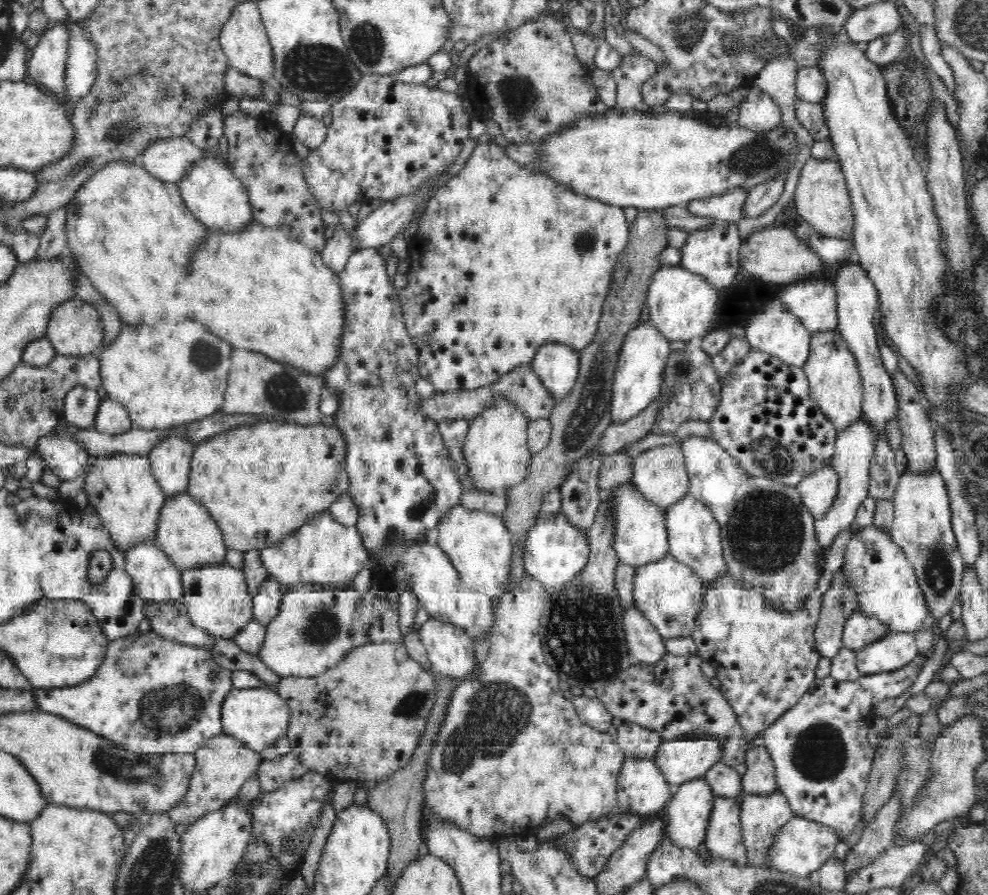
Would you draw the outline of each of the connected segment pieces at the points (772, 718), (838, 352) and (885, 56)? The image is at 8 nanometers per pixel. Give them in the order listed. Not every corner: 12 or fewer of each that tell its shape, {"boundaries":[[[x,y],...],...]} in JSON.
{"boundaries":[[[728,574],[690,636],[744,740],[808,692],[822,599],[792,612]],[[837,330],[813,333],[802,370],[839,435],[863,418],[856,358]],[[896,32],[867,42],[865,54],[878,65],[898,59],[908,33]]]}

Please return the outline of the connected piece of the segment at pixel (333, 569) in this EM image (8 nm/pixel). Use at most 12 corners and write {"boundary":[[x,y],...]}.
{"boundary":[[324,512],[259,557],[285,587],[351,584],[369,552]]}

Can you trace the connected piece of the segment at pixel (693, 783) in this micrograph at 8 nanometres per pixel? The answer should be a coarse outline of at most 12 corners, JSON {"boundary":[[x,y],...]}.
{"boundary":[[704,776],[679,785],[666,807],[678,849],[707,840],[715,796]]}

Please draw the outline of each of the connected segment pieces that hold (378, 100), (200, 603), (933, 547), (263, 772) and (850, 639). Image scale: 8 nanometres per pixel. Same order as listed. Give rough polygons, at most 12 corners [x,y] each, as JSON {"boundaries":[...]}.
{"boundaries":[[[363,75],[305,184],[330,210],[446,172],[463,97]],[[182,571],[194,626],[236,637],[254,620],[244,573]],[[938,467],[906,472],[890,536],[937,622],[965,569]],[[296,753],[259,764],[263,792],[310,771]],[[853,612],[843,646],[853,651],[890,634],[885,622]]]}

